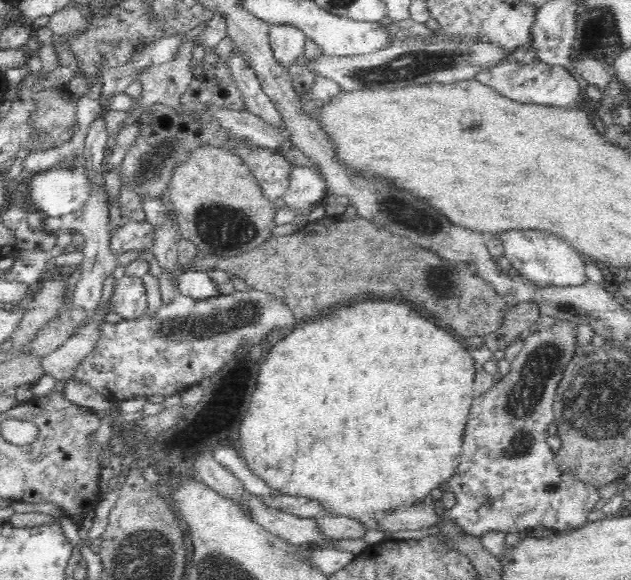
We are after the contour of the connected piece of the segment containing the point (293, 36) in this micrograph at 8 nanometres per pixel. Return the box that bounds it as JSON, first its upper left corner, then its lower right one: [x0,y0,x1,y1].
[269,23,307,67]

